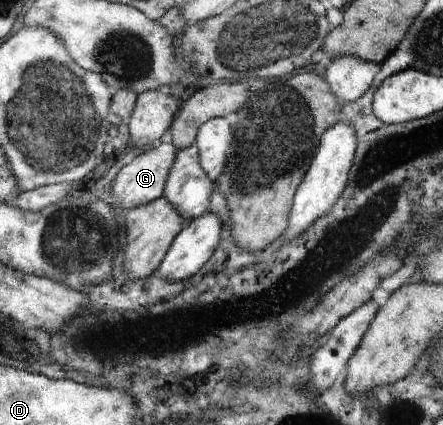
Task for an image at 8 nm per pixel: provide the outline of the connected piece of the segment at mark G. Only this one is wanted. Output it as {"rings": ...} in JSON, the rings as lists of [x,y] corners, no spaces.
{"rings":[[[162,143],[145,151],[136,152],[133,161],[124,165],[117,174],[112,185],[112,194],[119,208],[125,208],[126,211],[145,205],[164,195],[166,191],[166,182],[169,181],[169,175],[177,160],[177,147],[172,143]]]}

